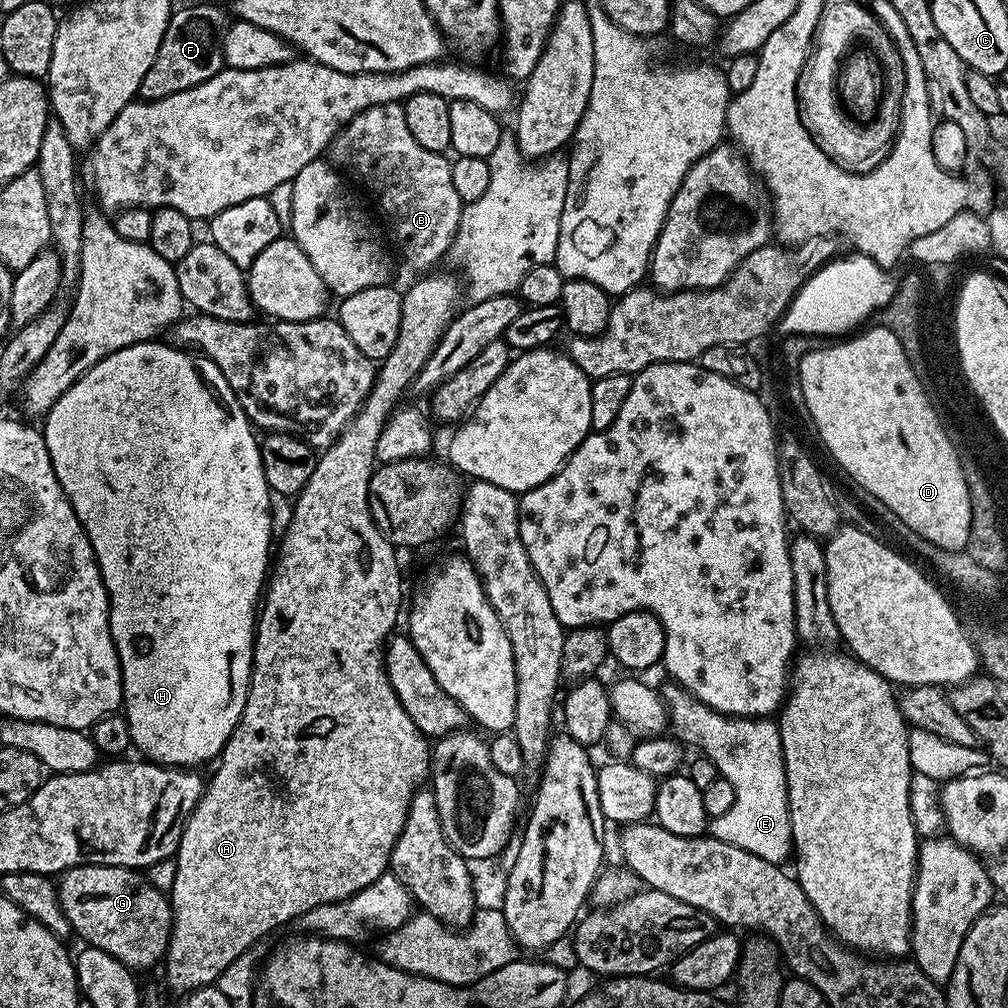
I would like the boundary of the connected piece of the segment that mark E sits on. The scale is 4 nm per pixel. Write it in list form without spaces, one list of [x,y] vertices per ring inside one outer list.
[[[671,687],[662,692],[670,713],[671,731],[681,741],[697,744],[699,751],[714,762],[721,777],[748,776],[748,788],[737,786],[734,790],[734,806],[730,806],[726,814],[711,817],[711,836],[756,854],[766,862],[783,865],[783,860],[787,856],[789,859],[794,849],[788,809],[788,779],[777,721],[772,718],[723,716],[701,700],[693,700],[683,688]]]

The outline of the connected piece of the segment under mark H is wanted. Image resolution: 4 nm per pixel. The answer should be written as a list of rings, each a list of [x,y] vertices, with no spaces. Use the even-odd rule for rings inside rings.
[[[145,342],[142,344],[131,344],[114,354],[110,354],[106,358],[102,358],[89,372],[82,374],[82,378],[74,381],[66,390],[66,394],[62,394],[62,398],[58,398],[58,402],[54,402],[54,406],[43,417],[42,431],[44,433],[44,441],[46,442],[46,450],[50,450],[50,462],[54,466],[54,474],[58,478],[62,490],[68,495],[68,501],[78,518],[78,522],[84,527],[86,538],[96,555],[96,564],[100,568],[100,577],[103,578],[104,585],[108,591],[108,621],[110,622],[110,630],[114,638],[116,653],[120,659],[120,679],[124,681],[122,714],[126,717],[130,726],[132,748],[135,751],[140,751],[137,753],[141,757],[147,758],[153,764],[167,764],[174,768],[192,770],[200,766],[196,764],[204,764],[207,760],[215,761],[220,753],[223,752],[228,739],[232,737],[232,732],[236,729],[236,723],[239,722],[242,710],[246,706],[248,683],[252,681],[252,646],[254,643],[254,629],[258,619],[258,601],[261,599],[262,589],[265,587],[266,577],[270,572],[270,556],[268,560],[268,551],[271,548],[273,551],[274,548],[274,540],[272,544],[272,500],[274,501],[274,496],[266,482],[266,474],[262,466],[262,458],[260,457],[258,436],[252,433],[254,431],[252,421],[248,419],[248,416],[242,410],[234,390],[230,390],[230,382],[226,382],[222,370],[218,370],[218,366],[214,366],[214,362],[210,362],[202,354],[193,354],[191,351],[175,347],[167,342]]]

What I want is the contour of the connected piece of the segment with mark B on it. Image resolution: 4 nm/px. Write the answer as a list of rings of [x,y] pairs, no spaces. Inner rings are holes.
[[[403,103],[375,104],[365,112],[359,112],[336,133],[330,145],[331,152],[331,163],[337,169],[349,168],[372,191],[377,206],[384,211],[384,216],[392,227],[392,236],[396,239],[405,262],[412,268],[424,268],[420,270],[435,269],[439,265],[436,263],[447,257],[452,239],[456,237],[462,201],[454,190],[454,181],[450,179],[452,166],[449,157],[426,150],[426,146],[418,146],[414,134],[410,134],[410,126],[406,126]]]

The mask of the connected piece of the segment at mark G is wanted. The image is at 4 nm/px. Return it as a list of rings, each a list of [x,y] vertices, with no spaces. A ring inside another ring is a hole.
[[[80,864],[70,868],[58,880],[60,905],[66,914],[73,933],[84,939],[85,945],[106,950],[127,968],[152,968],[161,963],[168,950],[168,939],[172,933],[172,905],[169,897],[160,892],[139,871],[131,868],[115,868],[105,864]]]

